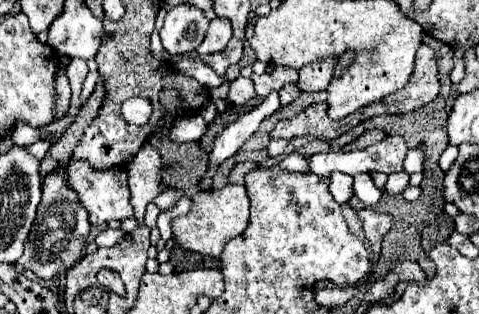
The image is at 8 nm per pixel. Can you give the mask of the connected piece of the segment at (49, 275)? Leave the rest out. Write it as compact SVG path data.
M56 170L44 180L42 202L38 204L36 220L32 224L28 242L24 244L24 254L16 262L44 282L56 282L60 278L60 272L70 270L84 256L84 244L90 232L88 212L78 204L74 192L66 188L66 180L60 176L60 172L62 170Z

